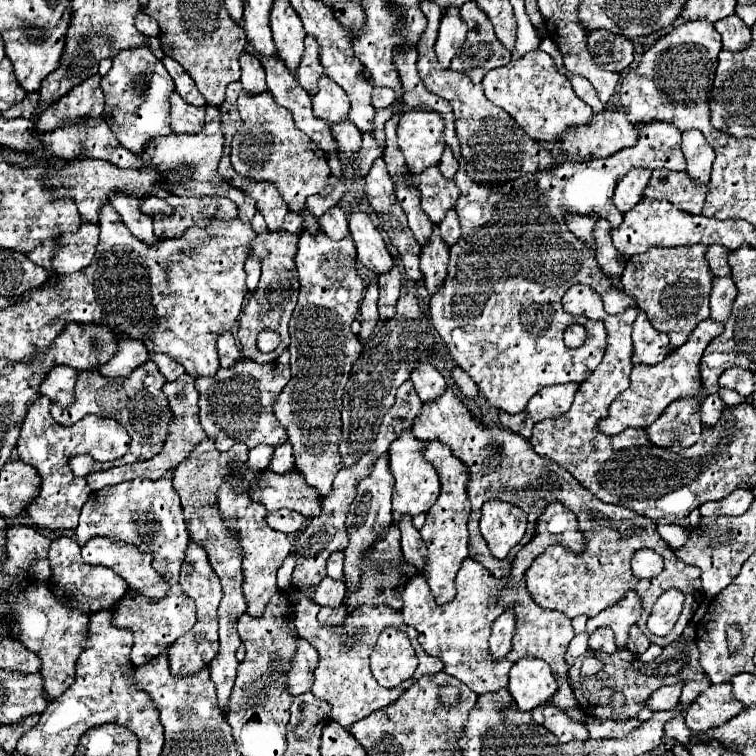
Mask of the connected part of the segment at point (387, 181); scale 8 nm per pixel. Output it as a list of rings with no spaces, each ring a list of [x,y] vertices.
[[[376,159],[376,161],[372,163],[372,169],[370,169],[370,173],[364,177],[364,181],[366,181],[366,187],[364,187],[366,199],[368,199],[368,203],[374,207],[382,231],[386,233],[386,237],[390,239],[390,243],[392,243],[392,245],[396,247],[396,251],[400,253],[406,279],[418,281],[418,279],[422,277],[422,273],[420,273],[420,269],[418,269],[418,263],[420,263],[420,255],[418,255],[420,245],[414,241],[414,235],[412,235],[412,231],[408,229],[406,215],[404,215],[404,211],[402,211],[402,207],[400,207],[400,203],[398,203],[398,199],[396,199],[396,195],[394,195],[394,185],[392,185],[392,179],[390,179],[390,175],[388,175],[388,171],[386,171],[384,159]]]

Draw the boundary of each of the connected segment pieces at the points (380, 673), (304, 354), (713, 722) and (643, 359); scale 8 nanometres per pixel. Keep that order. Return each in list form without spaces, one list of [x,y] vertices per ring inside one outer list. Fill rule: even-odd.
[[[386,627],[380,633],[378,643],[370,655],[370,669],[374,679],[382,687],[394,689],[406,679],[410,679],[416,667],[418,657],[406,633],[398,631],[396,627]]]
[[[302,233],[296,267],[302,287],[290,319],[288,351],[292,355],[292,379],[278,395],[274,413],[288,431],[288,439],[294,447],[296,469],[320,493],[320,497],[326,497],[336,473],[344,467],[338,453],[338,443],[342,439],[342,395],[350,379],[352,365],[362,353],[362,343],[350,331],[350,325],[356,319],[366,287],[362,277],[358,277],[356,251],[350,237],[332,241],[324,233]]]
[[[730,683],[710,685],[684,713],[686,725],[694,731],[708,731],[710,727],[718,727],[732,717],[736,717],[744,709],[738,699],[732,695]]]
[[[640,311],[634,327],[632,327],[632,363],[642,363],[642,365],[656,365],[660,363],[668,353],[670,353],[670,339],[666,333],[656,331],[646,315]]]

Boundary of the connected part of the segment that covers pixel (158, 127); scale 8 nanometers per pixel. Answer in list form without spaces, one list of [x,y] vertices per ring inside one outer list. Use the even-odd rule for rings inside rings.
[[[148,47],[118,53],[112,59],[112,69],[102,77],[100,85],[106,99],[104,121],[126,149],[138,153],[148,143],[148,139],[172,133],[168,97],[174,91],[174,83],[162,61],[156,59]]]

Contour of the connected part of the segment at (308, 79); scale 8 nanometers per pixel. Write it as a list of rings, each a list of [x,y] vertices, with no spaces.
[[[308,35],[304,43],[306,43],[306,51],[304,51],[302,63],[298,67],[296,79],[310,95],[316,95],[318,93],[318,79],[324,75],[322,65],[318,63],[318,41],[312,35]]]

